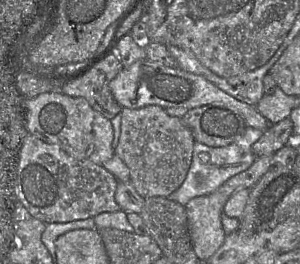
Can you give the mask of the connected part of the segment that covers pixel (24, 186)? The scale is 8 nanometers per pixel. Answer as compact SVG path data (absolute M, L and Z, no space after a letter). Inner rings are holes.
M27 134L19 152L16 179L17 201L32 217L44 222L68 222L94 217L102 212L116 212L120 206L115 200L118 180L102 165L88 160L77 160L67 154L58 145L50 144Z

